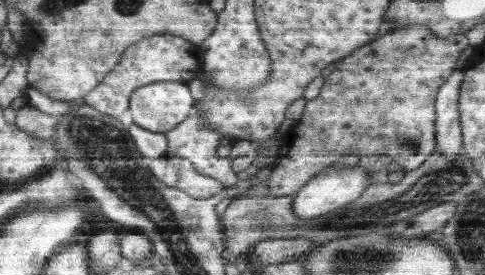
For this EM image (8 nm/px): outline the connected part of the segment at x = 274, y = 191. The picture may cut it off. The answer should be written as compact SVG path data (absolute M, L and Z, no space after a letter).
M409 24L386 33L337 62L336 68L324 78L319 95L307 101L302 117L287 130L287 140L278 149L276 165L269 175L271 178L264 181L265 187L269 187L265 197L296 194L313 177L336 163L342 155L350 153L365 157L387 155L402 165L405 172L422 167L435 147L437 94L468 44L468 36L464 33L446 38L437 36L433 27L427 24Z

